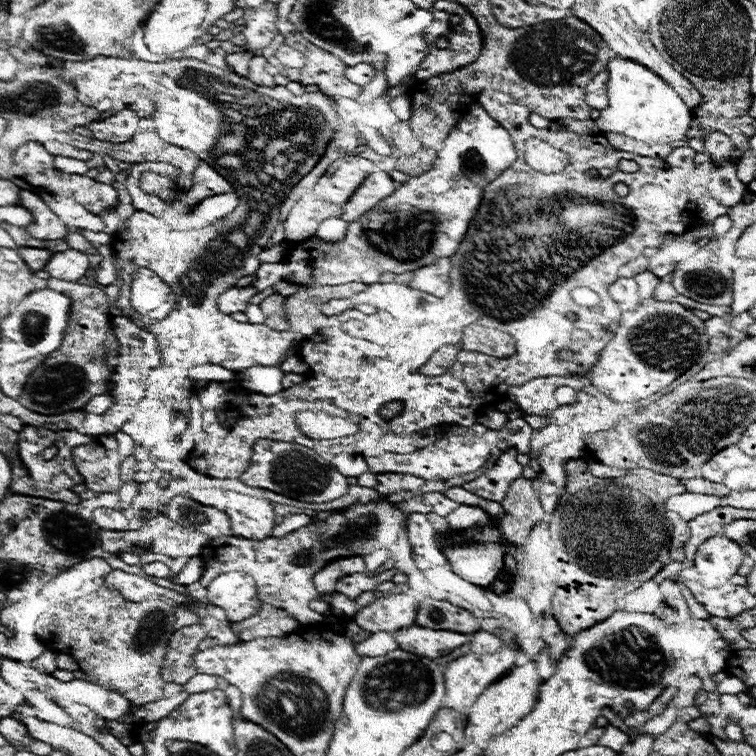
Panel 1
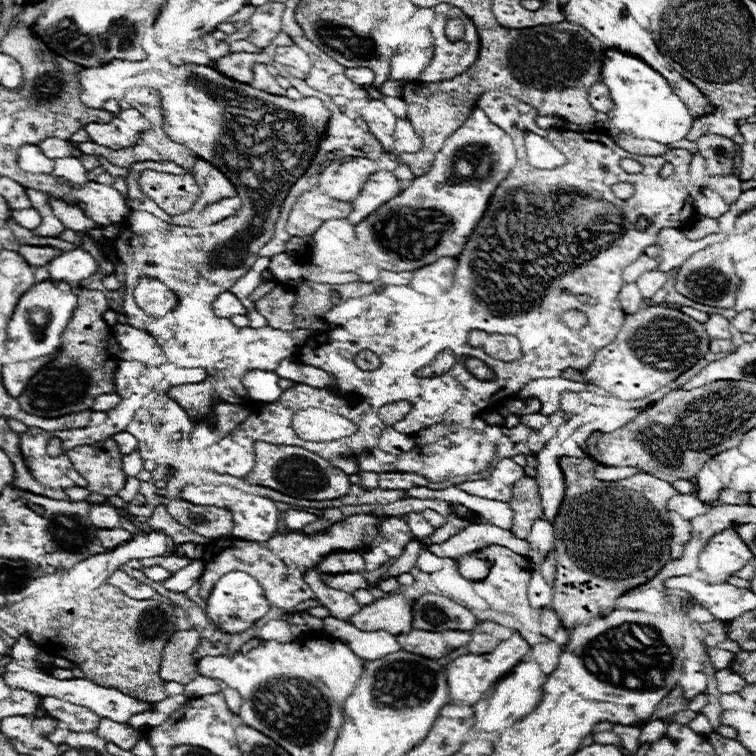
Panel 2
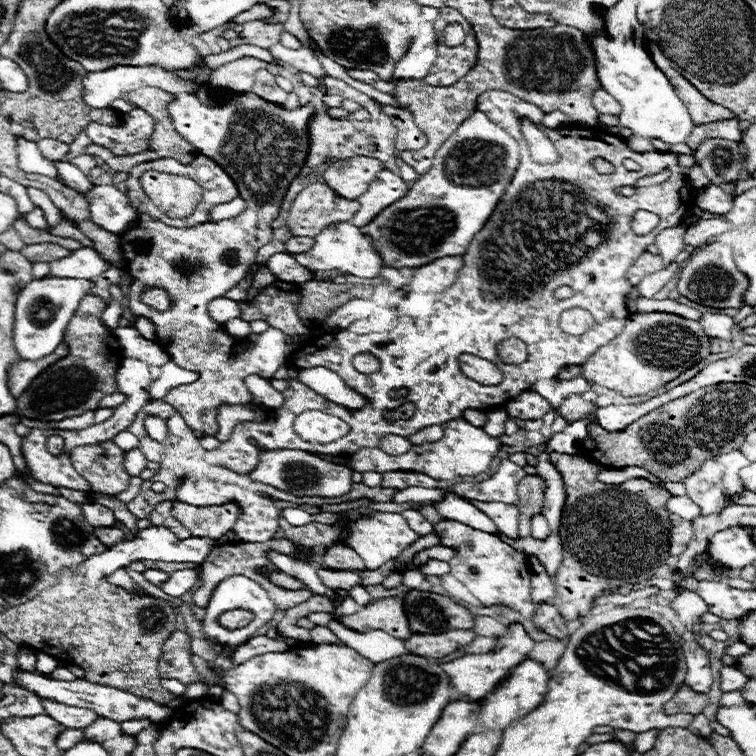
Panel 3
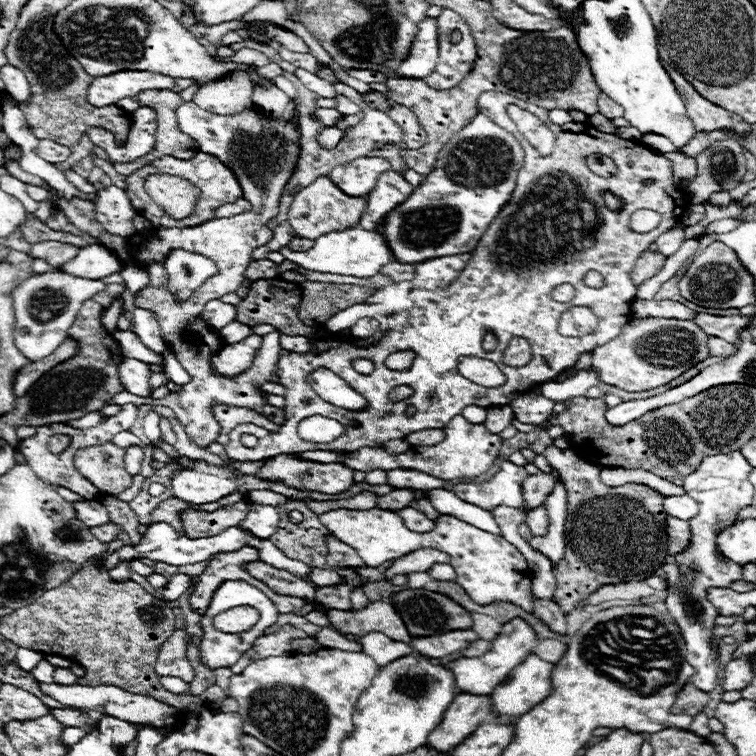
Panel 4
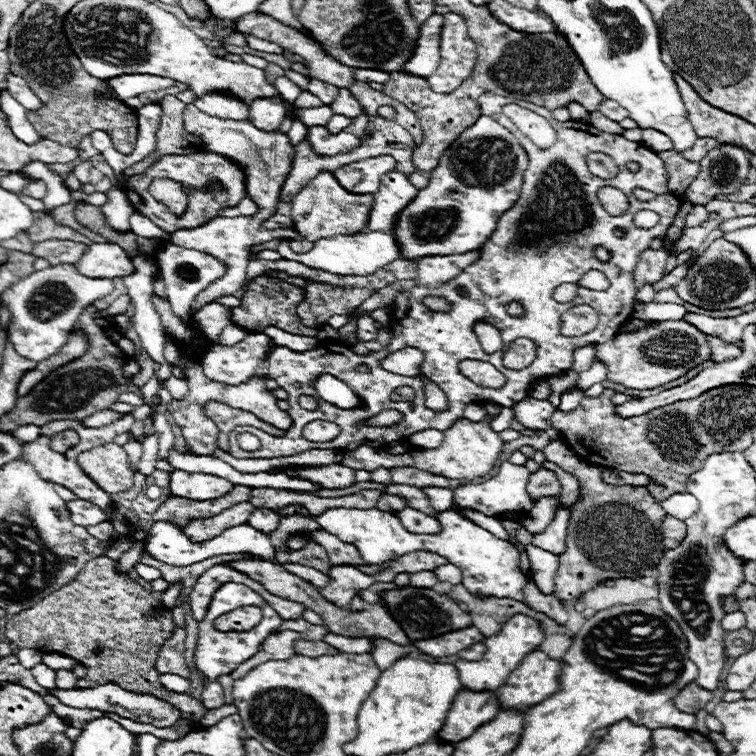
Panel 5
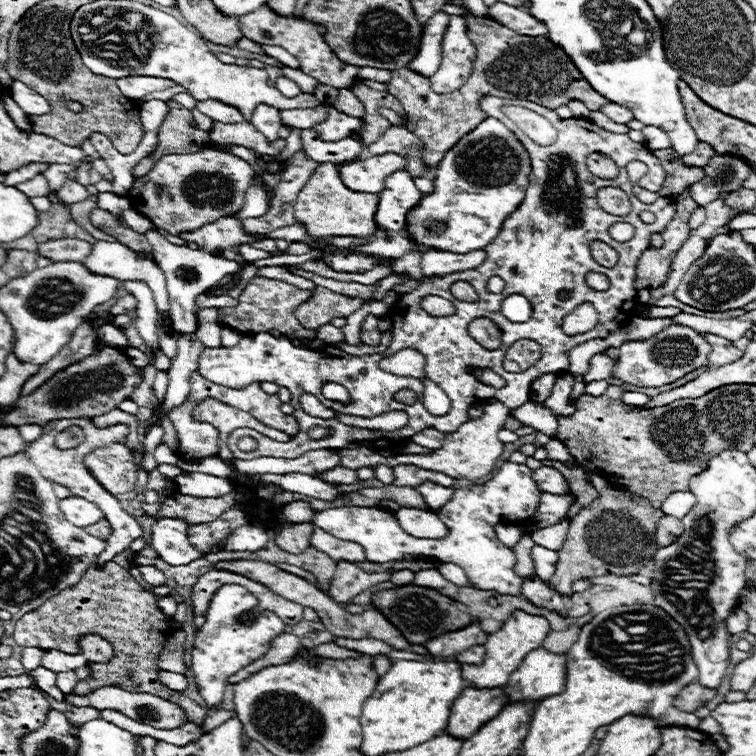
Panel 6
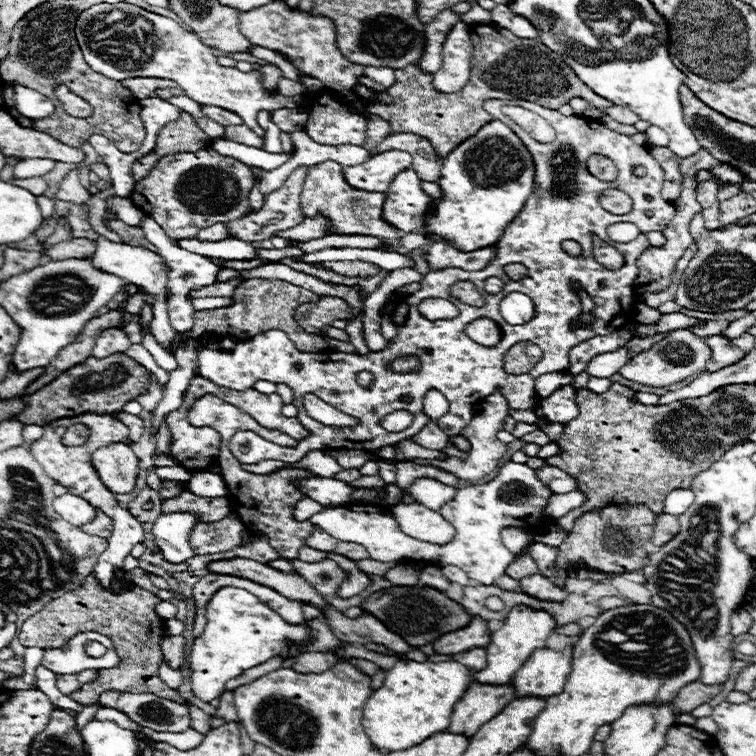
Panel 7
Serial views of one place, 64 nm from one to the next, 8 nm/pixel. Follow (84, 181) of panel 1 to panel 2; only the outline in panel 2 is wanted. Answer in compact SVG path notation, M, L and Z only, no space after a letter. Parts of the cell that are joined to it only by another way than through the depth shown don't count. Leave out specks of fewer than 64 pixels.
M88 182L84 186L64 186L64 192L70 192L82 204L86 216L98 226L120 226L132 214L122 194L106 184Z

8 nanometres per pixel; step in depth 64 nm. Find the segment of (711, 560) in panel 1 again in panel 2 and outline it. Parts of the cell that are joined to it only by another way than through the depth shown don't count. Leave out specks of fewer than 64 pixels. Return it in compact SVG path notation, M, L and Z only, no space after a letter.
M734 530L716 534L700 554L700 570L706 582L726 582L728 576L754 560L752 550Z

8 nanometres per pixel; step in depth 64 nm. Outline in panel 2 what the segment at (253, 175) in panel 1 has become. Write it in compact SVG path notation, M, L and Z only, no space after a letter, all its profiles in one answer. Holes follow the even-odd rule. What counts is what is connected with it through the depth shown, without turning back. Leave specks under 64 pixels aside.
M112 60L98 68L82 68L80 86L82 102L96 109L101 109L106 100L115 96L119 105L128 109L126 98L132 92L156 88L162 94L168 136L186 144L198 158L210 160L210 164L222 168L234 188L238 188L242 208L222 222L204 228L182 228L170 226L146 212L132 212L116 238L116 254L126 272L123 287L128 324L156 340L166 356L166 364L206 370L206 380L190 386L174 386L168 396L184 408L192 422L210 416L212 426L216 426L216 402L243 404L250 400L248 396L238 396L247 395L242 386L246 372L274 372L276 366L284 358L290 358L294 350L300 350L310 336L308 330L286 334L270 326L258 330L236 328L228 318L214 316L212 302L252 268L258 258L258 248L274 236L282 200L314 158L314 152L318 150L318 132L328 120L328 110L318 98L294 102L286 96L272 96L254 90L248 84L238 84L212 68L172 66L168 60L144 60L138 64ZM142 276L158 278L176 294L178 304L164 318L144 314L134 302L134 288Z

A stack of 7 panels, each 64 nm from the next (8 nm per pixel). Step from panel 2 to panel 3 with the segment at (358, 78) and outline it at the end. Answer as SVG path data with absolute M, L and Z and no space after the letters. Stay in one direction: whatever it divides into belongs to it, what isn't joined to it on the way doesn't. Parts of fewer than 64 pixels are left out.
M350 70L348 72L354 80L360 80L360 82L366 82L366 84L374 84L374 82L378 82L380 80L380 76L376 74L376 72L372 72L372 70Z

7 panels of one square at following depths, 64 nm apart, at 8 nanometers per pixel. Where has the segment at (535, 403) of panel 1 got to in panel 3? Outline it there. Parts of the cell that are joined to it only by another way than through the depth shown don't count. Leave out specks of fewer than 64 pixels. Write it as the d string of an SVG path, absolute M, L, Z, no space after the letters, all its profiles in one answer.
M578 376L574 380L560 380L560 378L538 380L536 384L530 386L530 390L538 392L542 398L546 398L552 408L558 408L568 394L584 394L590 388L592 388L592 382L582 376Z

